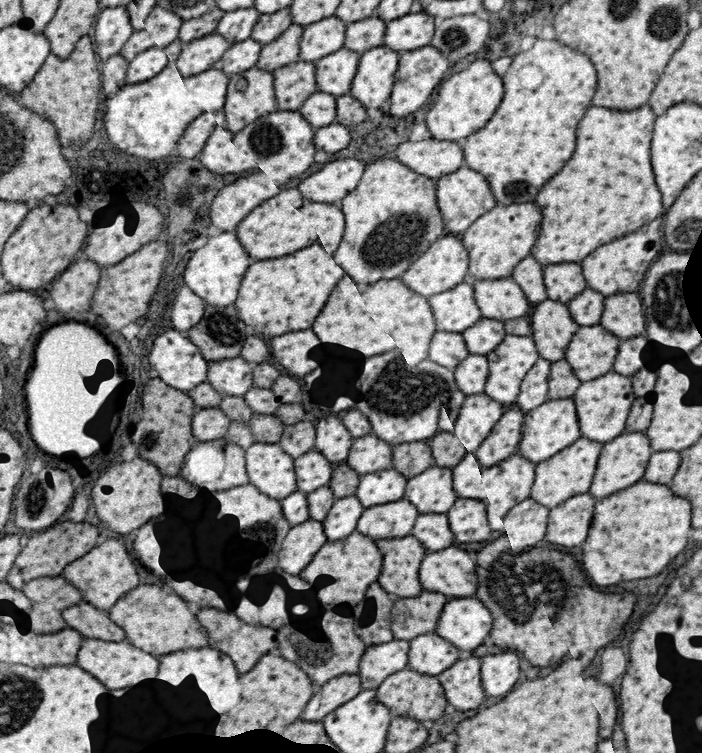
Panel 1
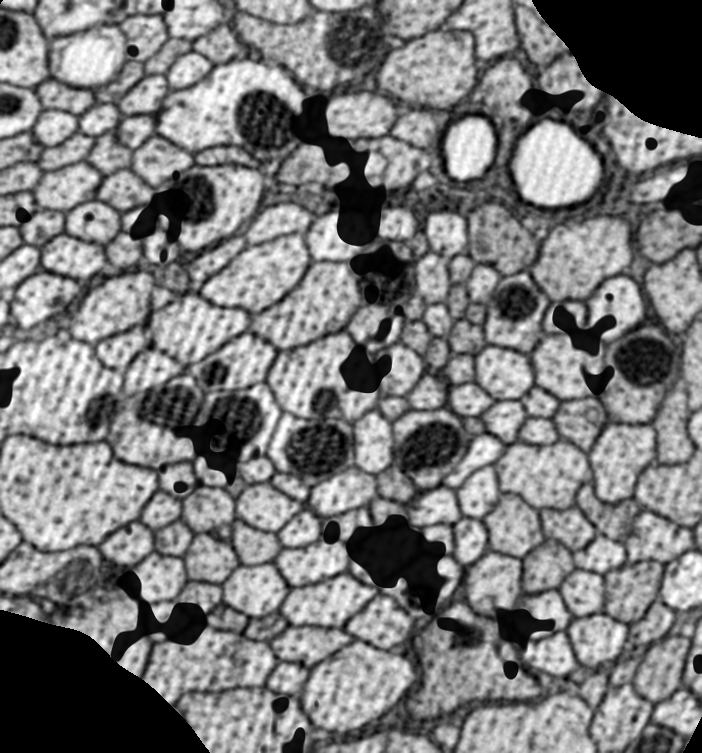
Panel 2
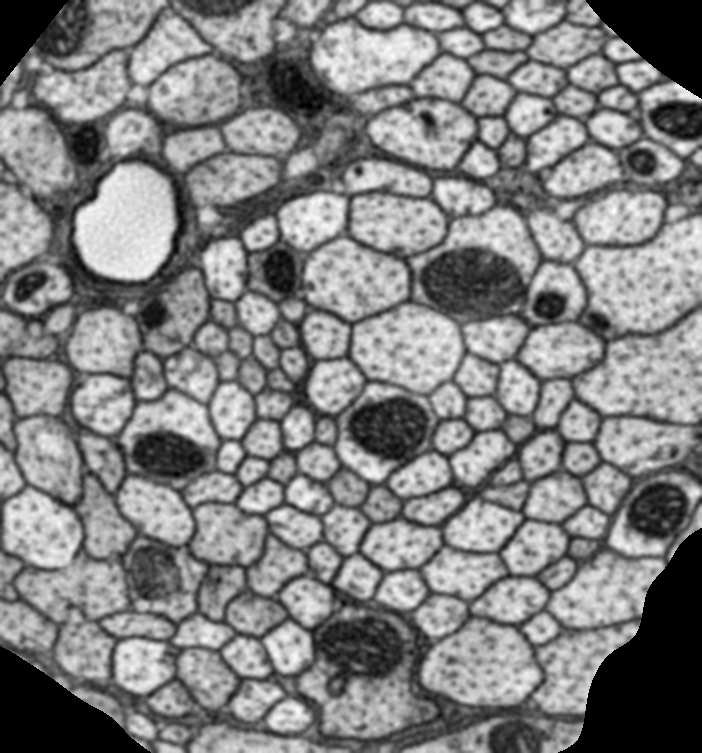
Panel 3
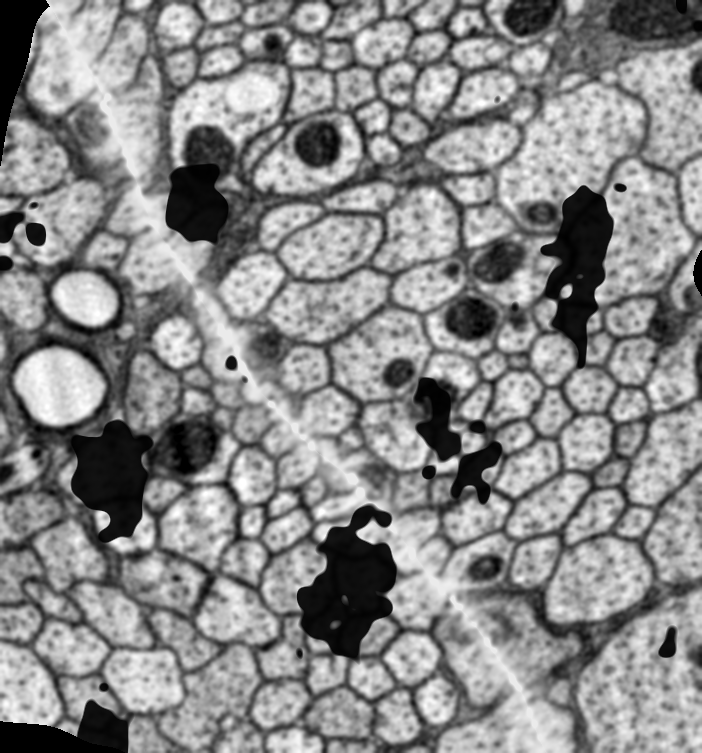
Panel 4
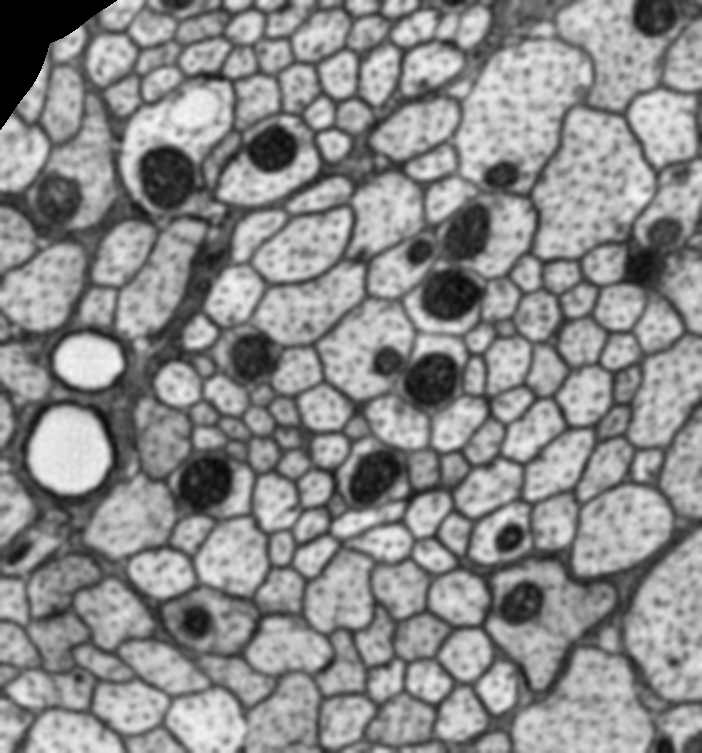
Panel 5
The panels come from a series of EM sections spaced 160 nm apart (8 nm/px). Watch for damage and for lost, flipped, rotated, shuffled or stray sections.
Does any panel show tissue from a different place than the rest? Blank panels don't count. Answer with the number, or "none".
none

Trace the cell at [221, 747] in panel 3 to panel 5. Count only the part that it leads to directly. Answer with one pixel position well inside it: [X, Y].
[592, 732]

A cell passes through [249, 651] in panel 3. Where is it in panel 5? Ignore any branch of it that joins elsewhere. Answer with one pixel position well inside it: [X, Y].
[427, 681]

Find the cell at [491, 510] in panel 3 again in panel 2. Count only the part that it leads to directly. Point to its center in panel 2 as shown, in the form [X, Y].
[322, 560]

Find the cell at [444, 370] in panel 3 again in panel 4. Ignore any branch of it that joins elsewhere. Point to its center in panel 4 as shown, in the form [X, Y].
[392, 344]

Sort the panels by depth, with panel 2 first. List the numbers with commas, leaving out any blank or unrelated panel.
2, 5, 4, 1, 3

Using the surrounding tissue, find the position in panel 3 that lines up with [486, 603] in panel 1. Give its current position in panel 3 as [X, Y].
[316, 651]

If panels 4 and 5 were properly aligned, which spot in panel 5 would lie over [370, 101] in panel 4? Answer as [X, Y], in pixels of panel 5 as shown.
[315, 95]

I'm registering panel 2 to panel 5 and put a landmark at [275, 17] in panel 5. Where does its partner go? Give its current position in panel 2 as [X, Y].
[74, 135]

